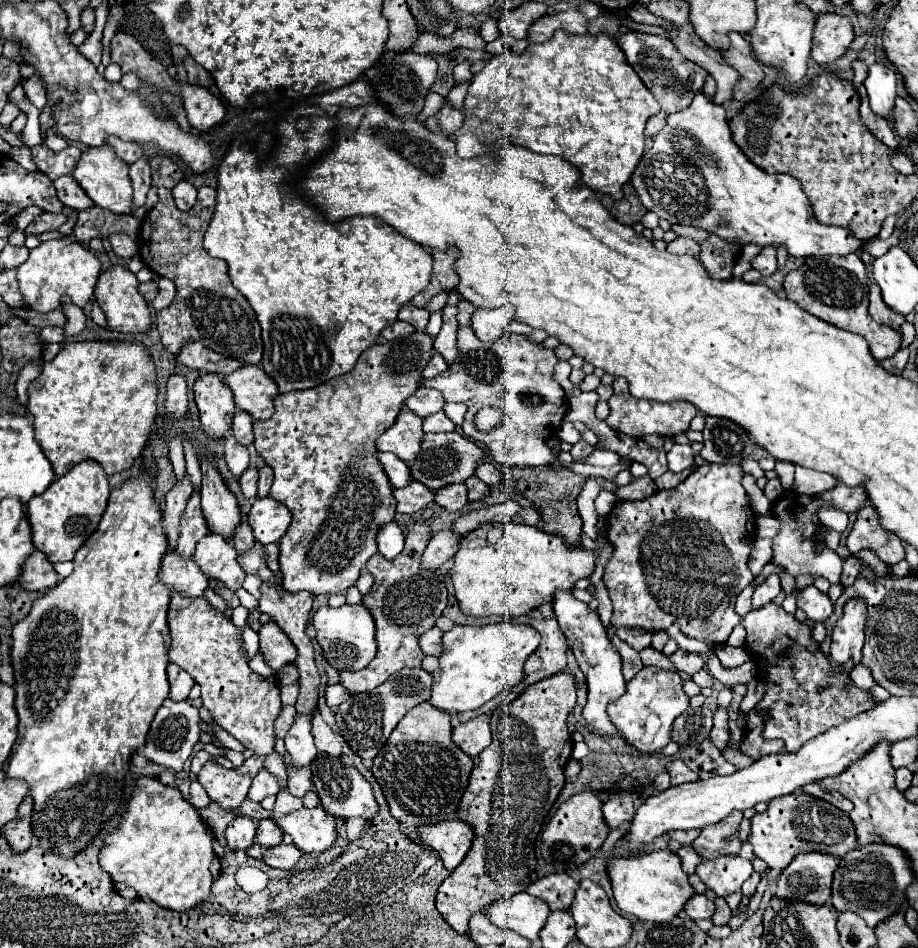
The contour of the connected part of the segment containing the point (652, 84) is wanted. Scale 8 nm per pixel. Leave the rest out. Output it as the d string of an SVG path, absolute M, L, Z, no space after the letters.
M629 30L629 32L621 34L617 38L617 42L623 48L623 52L627 56L627 62L633 66L633 70L639 74L643 84L655 94L655 98L661 104L661 112L657 116L649 118L647 128L645 128L647 136L655 136L663 128L669 114L673 114L677 110L683 110L683 108L687 108L691 104L689 96L693 96L693 88L695 90L703 88L703 80L705 80L707 72L701 66L687 60L677 50L677 46L667 38L645 34L645 32L639 32L639 30Z

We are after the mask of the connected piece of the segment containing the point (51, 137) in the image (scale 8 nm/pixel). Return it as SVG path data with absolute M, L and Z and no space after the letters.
M52 128L47 130L44 142L46 146L54 152L59 152L68 146L67 141L57 134Z

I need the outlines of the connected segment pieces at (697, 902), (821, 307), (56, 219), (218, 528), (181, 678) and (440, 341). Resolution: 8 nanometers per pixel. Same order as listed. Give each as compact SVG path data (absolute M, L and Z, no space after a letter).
M695 894L687 904L685 904L685 912L687 916L691 916L693 920L699 918L711 918L715 914L715 902L705 898L703 894Z
M859 254L849 256L809 256L805 262L791 270L783 282L785 294L789 300L797 302L801 308L819 316L839 328L861 334L869 342L869 350L875 360L885 360L899 350L901 334L893 328L887 328L871 318L869 308L869 278L867 268L861 262Z
M43 212L41 216L37 216L25 230L27 236L39 236L39 234L45 234L45 232L51 232L51 230L59 230L59 226L63 226L67 222L67 216L65 214L49 214L49 212Z
M209 462L201 464L203 486L201 486L201 508L207 520L209 532L219 534L225 540L235 536L237 526L241 524L241 512L237 498L225 488L217 468Z
M169 664L167 666L167 676L169 676L169 684L171 684L169 698L171 700L187 700L189 690L195 684L193 678L177 664Z
M449 292L449 300L443 308L443 328L437 334L433 346L435 350L445 358L445 362L451 366L457 356L459 356L459 348L457 348L457 330L459 330L459 322L457 322L457 302L459 302L459 294Z

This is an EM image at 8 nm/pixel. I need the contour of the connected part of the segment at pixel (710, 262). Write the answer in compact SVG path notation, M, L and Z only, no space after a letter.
M675 224L675 226L671 226L671 230L677 232L677 236L693 238L701 246L699 260L703 262L703 266L707 268L711 278L719 278L719 280L733 278L733 266L743 252L743 244L725 242L711 232L701 230L701 228L693 228L693 226Z

